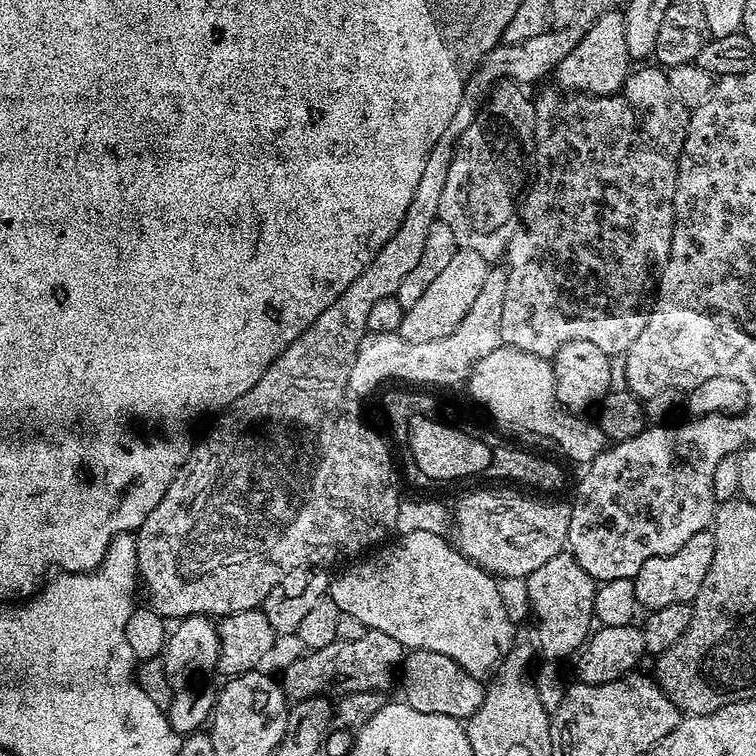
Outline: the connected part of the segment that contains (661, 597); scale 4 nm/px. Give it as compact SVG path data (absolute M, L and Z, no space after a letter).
M705 530L694 534L674 554L662 554L658 558L650 558L642 570L632 577L637 605L641 609L651 610L675 604L691 604L696 599L698 590L702 590L702 581L710 571L710 562L714 562L714 538L711 531Z

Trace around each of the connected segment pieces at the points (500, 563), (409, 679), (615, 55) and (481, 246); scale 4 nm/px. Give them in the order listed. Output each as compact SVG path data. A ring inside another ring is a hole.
M492 486L496 488L480 488L477 492L468 492L456 504L456 512L450 516L450 536L454 541L456 551L461 552L483 568L493 577L520 576L527 578L538 566L546 566L550 558L554 558L559 552L565 551L570 530L571 503L547 504L547 499L537 498L535 495L523 496L523 491L512 486Z
M421 648L409 651L402 665L402 676L403 672L403 703L414 710L422 710L422 714L446 714L464 722L476 713L484 697L485 685L446 654Z
M617 10L602 14L586 29L578 46L574 46L574 50L570 50L570 54L566 54L566 58L562 58L562 62L556 67L554 80L557 80L555 83L568 94L615 96L623 89L629 71L626 22L623 11Z
M505 82L496 85L488 93L474 122L466 126L466 130L456 141L450 174L446 174L446 186L442 186L442 202L438 202L438 219L450 226L457 249L465 248L474 254L482 254L482 258L489 262L499 261L496 259L499 256L501 259L507 253L510 238L516 233L516 225L520 223L522 193L534 168L536 105L533 97L528 97L524 92L527 91L521 85Z

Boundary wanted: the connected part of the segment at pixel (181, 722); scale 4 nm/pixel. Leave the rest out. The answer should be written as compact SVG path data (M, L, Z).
M185 616L179 621L176 629L169 631L162 653L165 674L172 688L172 704L166 711L170 726L181 734L201 731L209 723L214 707L213 693L200 688L200 683L207 678L211 672L215 673L220 667L220 633L217 625L206 616Z

